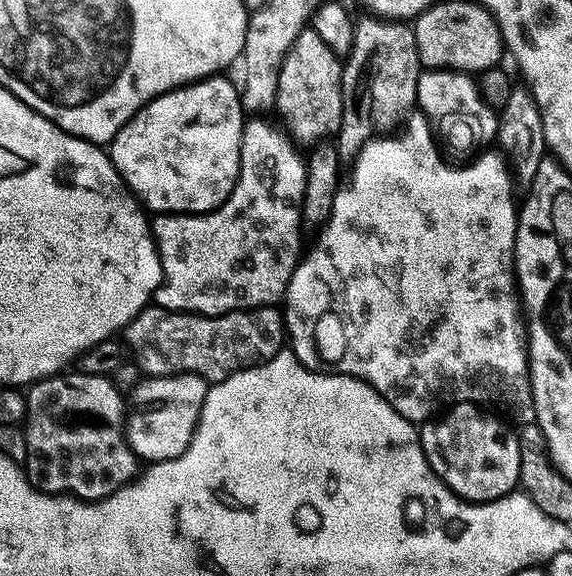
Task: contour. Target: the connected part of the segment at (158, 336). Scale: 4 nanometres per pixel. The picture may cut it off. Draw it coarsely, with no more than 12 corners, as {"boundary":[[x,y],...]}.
{"boundary":[[150,304],[123,331],[146,375],[222,382],[286,345],[276,305]]}

